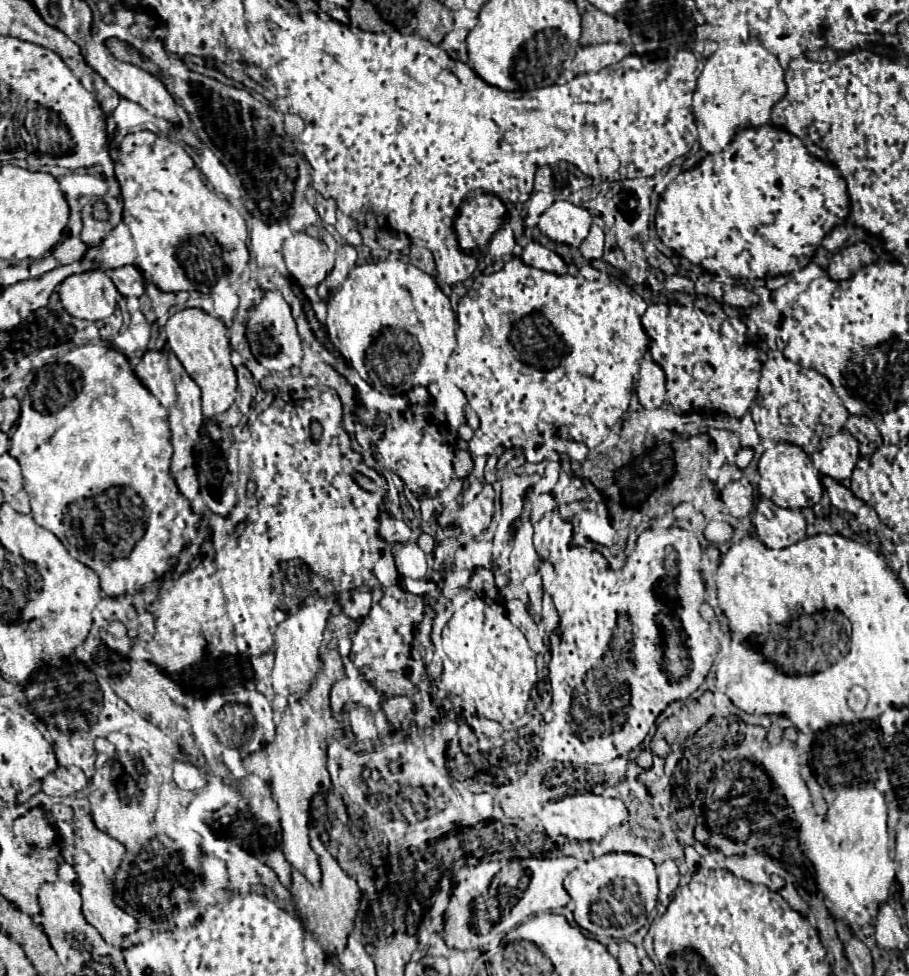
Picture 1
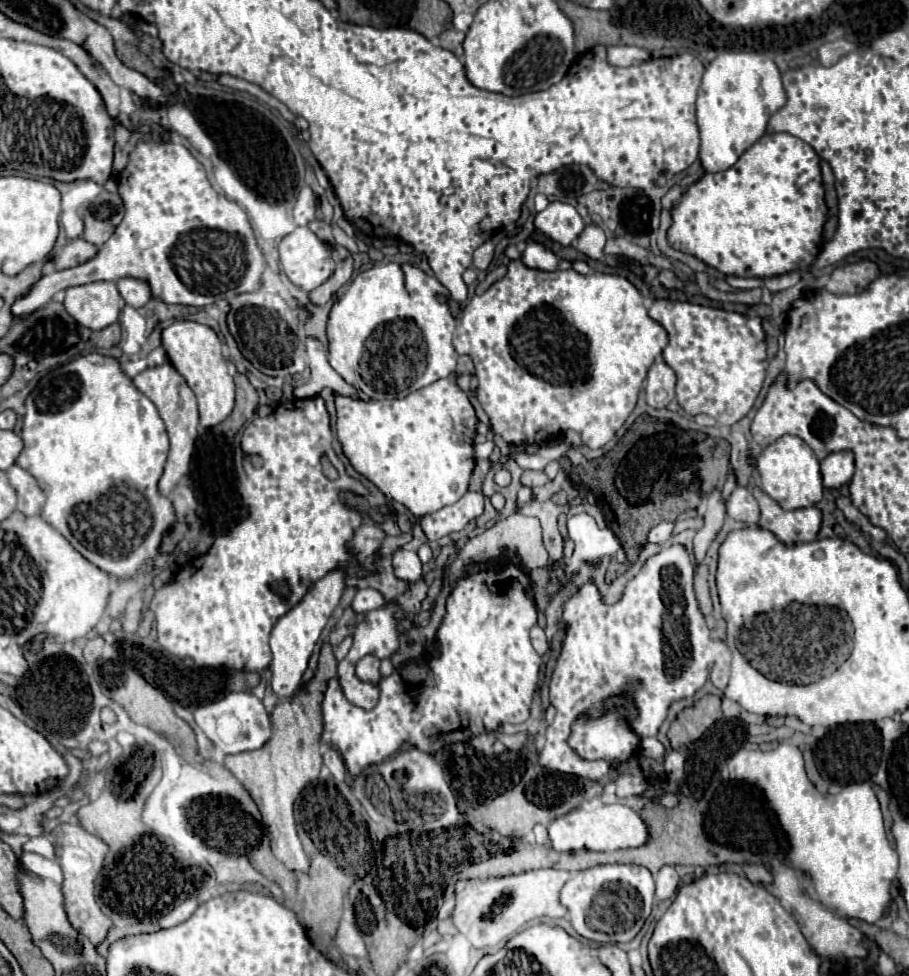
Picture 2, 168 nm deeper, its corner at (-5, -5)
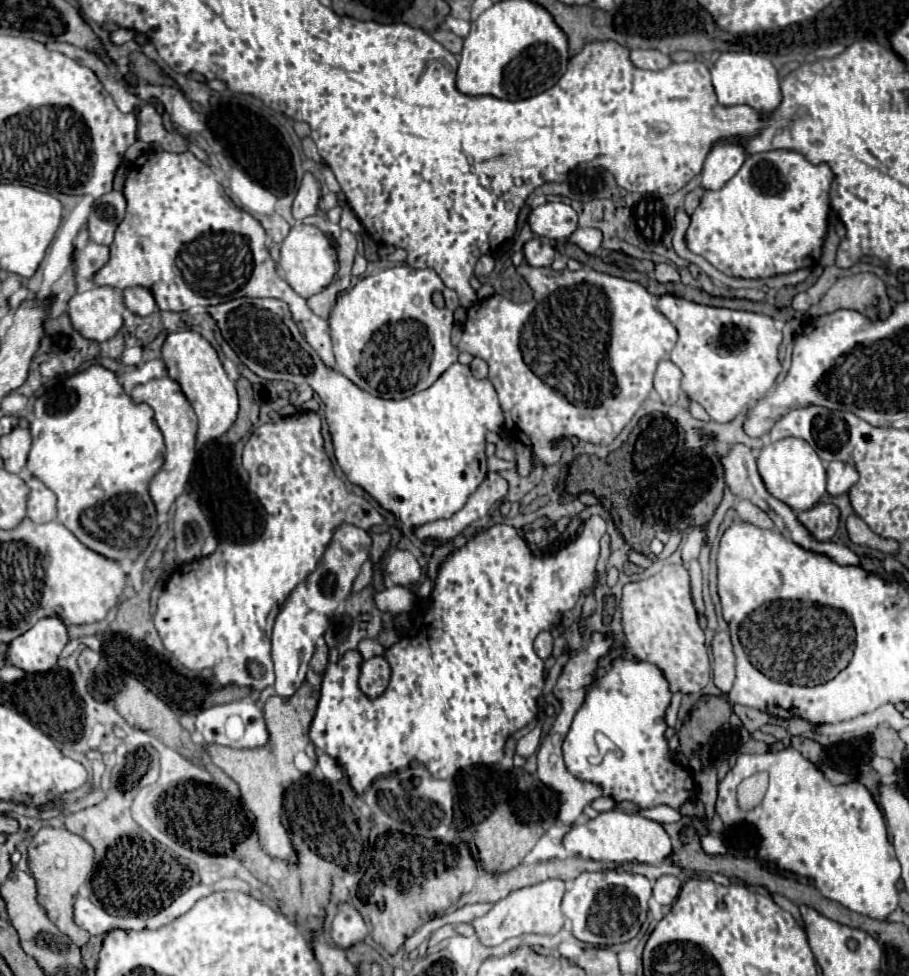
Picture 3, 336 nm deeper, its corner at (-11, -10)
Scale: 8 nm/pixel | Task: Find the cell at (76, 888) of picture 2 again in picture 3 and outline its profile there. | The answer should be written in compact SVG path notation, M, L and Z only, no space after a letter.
M42 827L28 845L28 867L32 877L36 879L36 899L44 907L48 919L52 919L52 923L60 931L64 931L64 935L68 935L78 947L82 947L90 939L90 935L74 925L72 903L78 887L94 869L94 849L80 835L74 835L68 829Z

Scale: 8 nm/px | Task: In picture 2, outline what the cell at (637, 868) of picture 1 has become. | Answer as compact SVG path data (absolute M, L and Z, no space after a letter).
M602 864L574 872L560 892L560 902L570 912L572 928L594 942L630 942L650 916L654 898L654 876L644 866Z

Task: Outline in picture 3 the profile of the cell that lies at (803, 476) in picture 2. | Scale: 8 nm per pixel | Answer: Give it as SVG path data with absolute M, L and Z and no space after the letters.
M786 437L776 443L764 445L758 455L758 471L760 471L760 477L766 485L766 489L776 499L790 505L796 513L814 507L820 501L820 497L826 493L824 465L822 465L820 457L816 455L816 451L808 443L804 443L804 439Z

